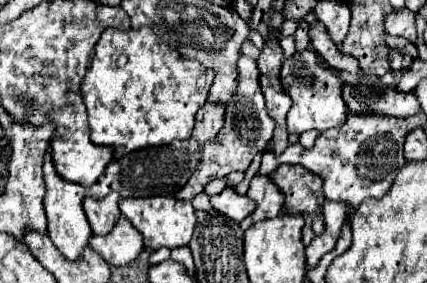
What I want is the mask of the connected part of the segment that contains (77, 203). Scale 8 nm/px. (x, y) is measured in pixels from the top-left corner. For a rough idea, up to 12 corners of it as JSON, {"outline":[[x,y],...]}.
{"outline":[[44,157],[48,235],[78,259],[92,235],[82,211],[86,189],[62,179]]}

